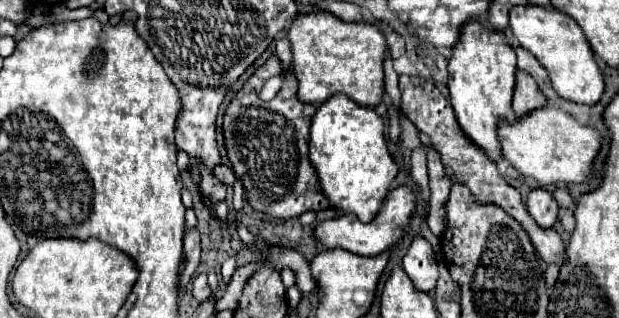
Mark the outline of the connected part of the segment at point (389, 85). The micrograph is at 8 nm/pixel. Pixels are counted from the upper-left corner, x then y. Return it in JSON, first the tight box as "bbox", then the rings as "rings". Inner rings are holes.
{"bbox":[384,58,400,108],"rings":[[[392,58],[384,60],[384,72],[386,72],[386,94],[394,102],[396,108],[400,108],[400,90],[398,90],[398,74],[392,68]]]}

